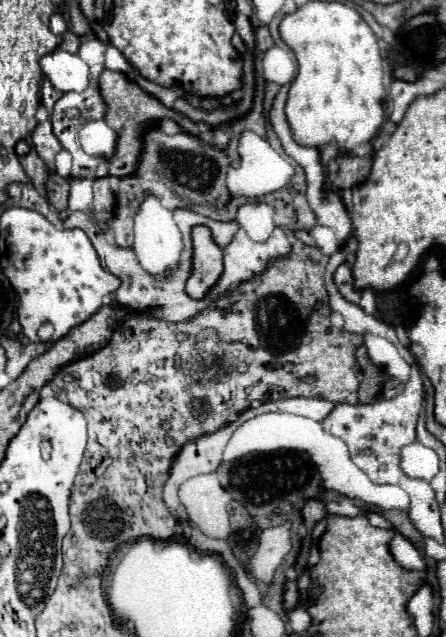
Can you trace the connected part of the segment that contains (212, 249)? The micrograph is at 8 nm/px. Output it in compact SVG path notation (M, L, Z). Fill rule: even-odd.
M194 227L192 239L194 239L194 265L192 275L186 281L186 293L192 299L202 299L206 297L208 289L216 285L220 273L224 271L222 249L214 243L212 233L206 227Z

